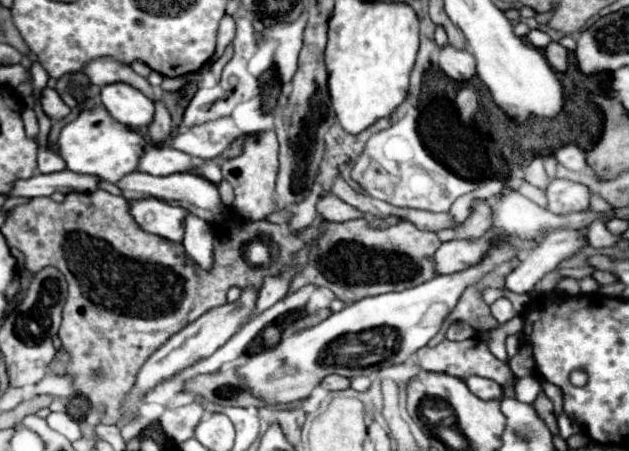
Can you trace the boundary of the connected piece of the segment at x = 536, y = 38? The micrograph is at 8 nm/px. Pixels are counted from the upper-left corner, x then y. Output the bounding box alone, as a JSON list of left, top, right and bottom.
[527,30,551,48]

